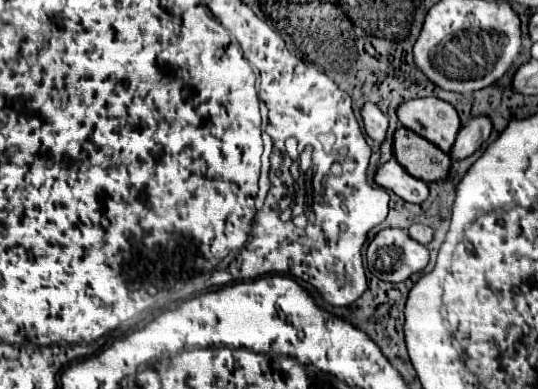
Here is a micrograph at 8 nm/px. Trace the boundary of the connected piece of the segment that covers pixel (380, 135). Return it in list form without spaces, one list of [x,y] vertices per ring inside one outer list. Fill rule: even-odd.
[[[366,103],[364,109],[362,109],[362,117],[364,117],[364,129],[366,129],[366,135],[382,145],[386,141],[386,131],[388,131],[388,117],[372,103]]]

